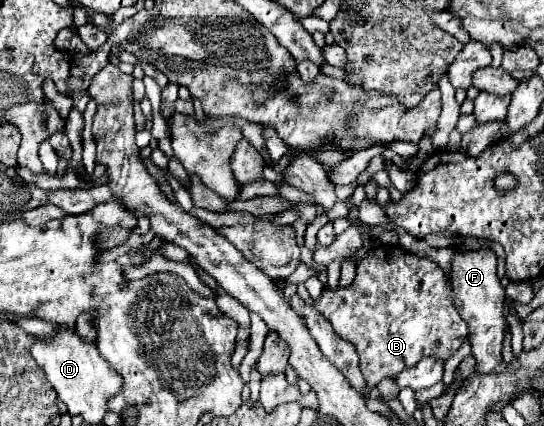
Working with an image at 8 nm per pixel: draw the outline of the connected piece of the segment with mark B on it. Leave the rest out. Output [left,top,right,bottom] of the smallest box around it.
[315,244,469,386]

